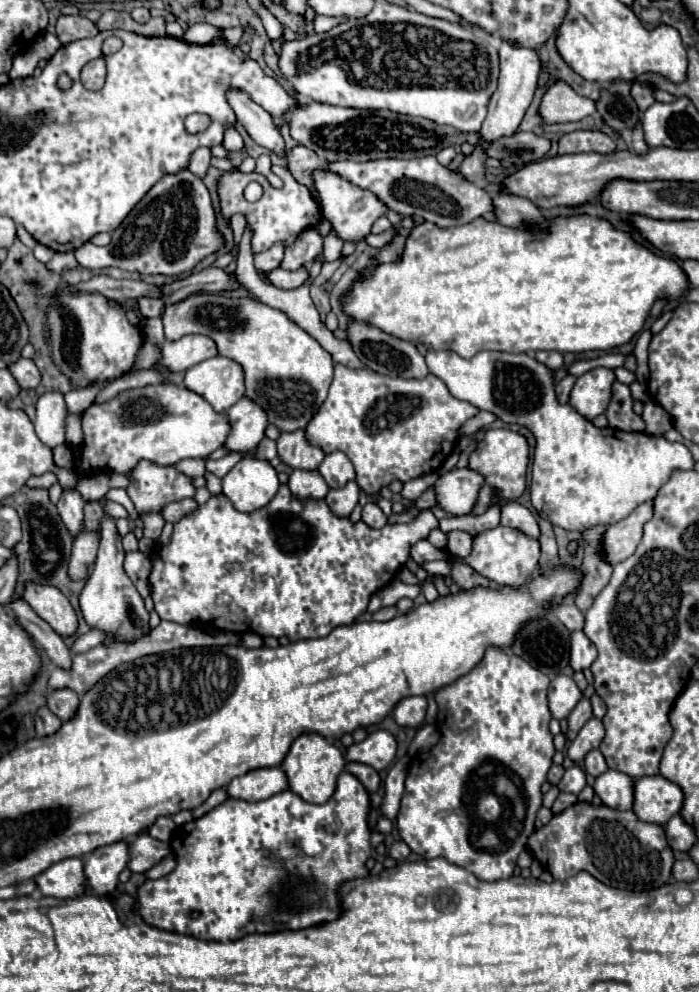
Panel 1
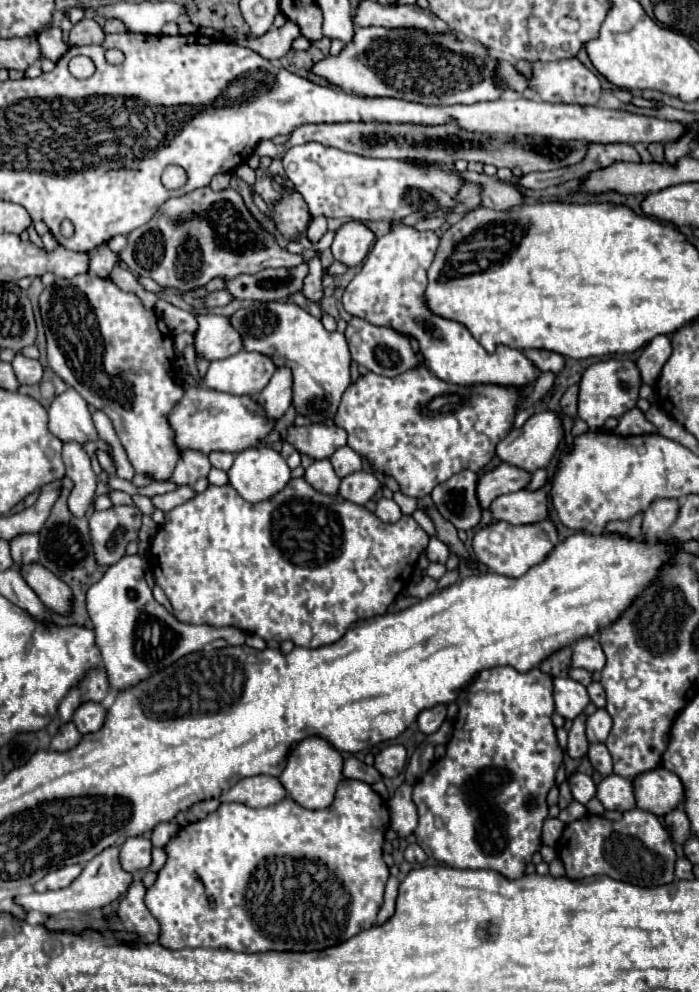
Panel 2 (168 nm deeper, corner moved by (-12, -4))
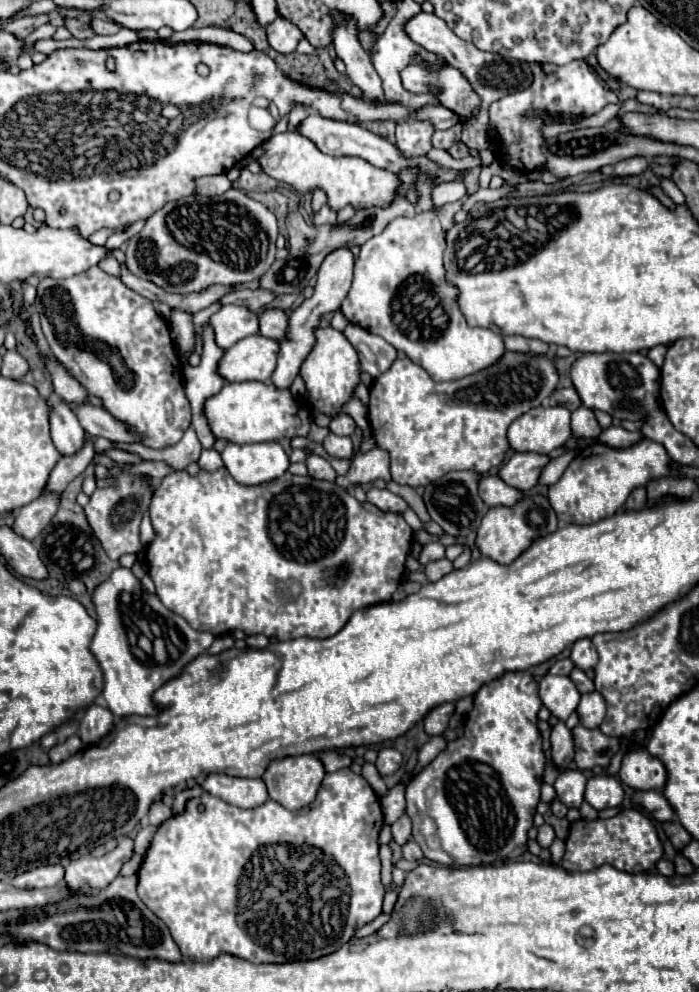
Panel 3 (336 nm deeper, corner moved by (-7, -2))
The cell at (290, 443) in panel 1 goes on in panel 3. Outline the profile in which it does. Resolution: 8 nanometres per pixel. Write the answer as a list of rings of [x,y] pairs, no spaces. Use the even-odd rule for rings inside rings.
[[[346,414],[336,416],[336,418],[332,418],[332,422],[330,422],[330,432],[332,432],[332,434],[350,436],[354,430],[356,430],[356,424],[354,424],[354,420],[352,420],[350,416],[346,416]]]

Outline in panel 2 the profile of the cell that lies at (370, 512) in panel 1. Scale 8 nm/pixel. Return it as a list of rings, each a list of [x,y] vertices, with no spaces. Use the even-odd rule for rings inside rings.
[[[381,498],[377,502],[377,510],[375,514],[383,520],[383,522],[397,522],[401,518],[401,510],[397,506],[397,502],[393,498]]]

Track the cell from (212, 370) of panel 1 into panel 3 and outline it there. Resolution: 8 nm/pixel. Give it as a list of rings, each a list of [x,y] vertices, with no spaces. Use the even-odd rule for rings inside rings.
[[[258,334],[246,336],[224,352],[216,372],[226,382],[268,382],[276,368],[278,348],[278,342],[270,338]]]

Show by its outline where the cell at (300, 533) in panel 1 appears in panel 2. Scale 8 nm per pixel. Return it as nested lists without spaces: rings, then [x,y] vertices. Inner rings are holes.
[[[305,478],[289,480],[289,484],[281,492],[277,492],[269,500],[263,500],[263,502],[257,502],[257,504],[251,504],[251,502],[243,500],[231,484],[225,484],[225,486],[209,484],[205,492],[197,492],[191,500],[175,506],[173,510],[169,510],[165,514],[165,522],[159,524],[159,530],[157,530],[157,534],[151,542],[151,548],[149,548],[149,566],[151,566],[151,572],[153,572],[155,584],[163,588],[165,596],[169,598],[171,606],[173,606],[173,614],[181,622],[209,624],[209,626],[215,626],[215,628],[235,626],[235,628],[241,628],[247,634],[257,634],[263,640],[277,640],[277,642],[291,640],[295,646],[319,648],[319,646],[327,646],[327,644],[337,642],[353,622],[385,614],[389,604],[397,598],[397,594],[411,582],[417,558],[425,550],[427,542],[429,542],[429,536],[413,520],[413,516],[403,516],[395,524],[381,522],[365,506],[347,502],[345,498],[339,498],[337,494],[331,496],[331,494],[317,492],[311,484],[305,482]]]

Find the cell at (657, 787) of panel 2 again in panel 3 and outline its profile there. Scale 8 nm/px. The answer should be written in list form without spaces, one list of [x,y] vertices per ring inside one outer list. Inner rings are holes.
[[[638,744],[632,746],[632,750],[624,756],[618,776],[634,790],[662,790],[668,778],[664,764]]]

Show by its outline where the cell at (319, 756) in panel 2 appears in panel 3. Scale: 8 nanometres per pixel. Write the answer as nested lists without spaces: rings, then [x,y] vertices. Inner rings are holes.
[[[302,754],[272,760],[262,780],[272,800],[288,810],[300,810],[314,802],[324,776],[324,764],[316,754]]]

